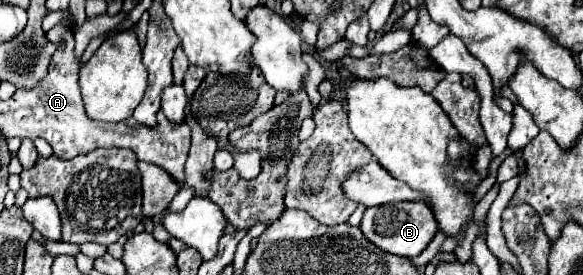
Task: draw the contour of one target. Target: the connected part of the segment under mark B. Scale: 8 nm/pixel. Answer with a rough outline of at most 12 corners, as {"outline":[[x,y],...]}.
{"outline":[[423,201],[369,207],[361,231],[413,259],[435,237]]}

